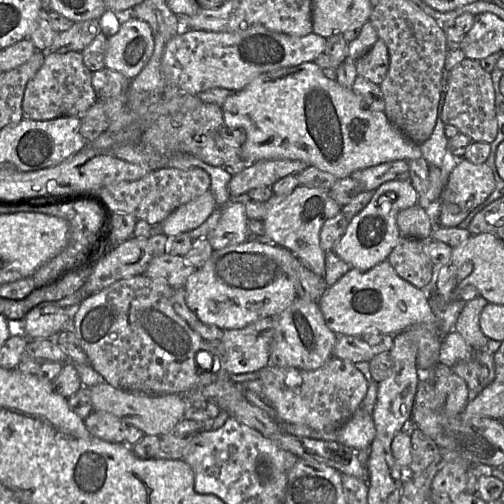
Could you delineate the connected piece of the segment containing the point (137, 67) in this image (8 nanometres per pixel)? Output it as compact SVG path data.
M136 17L122 23L118 30L108 36L104 66L120 72L128 79L135 78L148 62L154 49L154 39L149 24Z

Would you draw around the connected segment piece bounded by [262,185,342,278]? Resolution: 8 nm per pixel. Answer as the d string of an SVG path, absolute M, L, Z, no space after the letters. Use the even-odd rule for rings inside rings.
M298 185L289 195L273 195L267 202L265 202L266 212L262 221L264 224L265 235L267 237L274 241L277 246L289 250L305 267L322 278L325 275L326 252L320 246L320 231L325 221L335 217L341 212L342 208L330 197L328 191L329 190L320 190Z

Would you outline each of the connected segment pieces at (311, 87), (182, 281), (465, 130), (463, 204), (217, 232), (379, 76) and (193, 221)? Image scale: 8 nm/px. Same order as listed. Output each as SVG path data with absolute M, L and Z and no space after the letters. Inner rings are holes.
M315 62L280 68L263 73L245 88L229 95L221 106L224 125L245 132L241 159L247 165L261 160L287 159L304 162L335 176L338 180L381 163L413 160L422 157L420 144L410 140L383 111L366 107L352 88L345 88L327 78Z
M164 253L154 258L145 274L151 278L163 278L173 289L185 288L188 277L197 270L184 256Z
M465 57L450 72L447 72L444 95L442 119L445 124L455 126L460 133L467 135L473 142L491 144L495 140L498 133L495 91L491 73L481 67L480 60Z
M464 158L457 159L457 163L441 193L440 226L457 228L472 210L491 195L494 189L495 178L491 168L486 163L474 164Z
M228 203L222 208L216 227L207 236L212 248L218 250L246 241L250 237L248 221L244 204Z
M378 38L363 56L355 61L356 74L380 85L389 69L389 51L385 42Z
M207 191L170 214L162 222L162 233L173 237L194 230L202 225L217 207L214 195Z

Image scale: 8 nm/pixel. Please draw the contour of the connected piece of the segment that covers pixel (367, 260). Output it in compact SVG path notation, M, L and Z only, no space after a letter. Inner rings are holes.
M392 180L383 183L374 191L367 206L350 220L344 235L334 245L333 251L351 268L360 271L372 269L387 260L400 238L397 214L403 209L417 205L417 201L417 192L410 181Z

